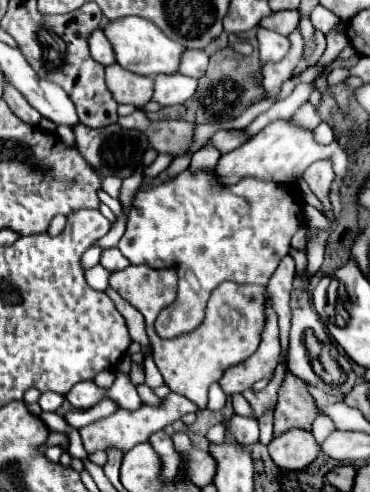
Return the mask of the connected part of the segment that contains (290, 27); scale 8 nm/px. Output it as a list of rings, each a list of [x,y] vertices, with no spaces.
[[[278,11],[278,13],[272,13],[268,15],[266,19],[262,19],[262,27],[266,29],[272,29],[272,31],[278,31],[280,35],[290,35],[296,27],[298,27],[298,11]]]

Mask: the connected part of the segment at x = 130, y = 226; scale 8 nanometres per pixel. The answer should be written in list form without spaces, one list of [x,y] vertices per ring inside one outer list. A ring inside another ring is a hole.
[[[190,169],[182,171],[180,175],[176,175],[170,183],[162,183],[158,187],[152,187],[152,189],[146,189],[146,191],[138,191],[136,197],[134,197],[134,207],[130,211],[130,217],[128,217],[128,223],[126,223],[126,231],[118,243],[118,249],[122,251],[122,255],[132,263],[132,265],[148,265],[152,269],[176,269],[178,273],[178,301],[172,303],[170,307],[166,307],[158,319],[156,319],[156,331],[160,337],[176,337],[180,333],[188,333],[192,331],[194,327],[198,327],[204,319],[204,307],[206,307],[206,299],[210,297],[210,291],[222,283],[222,281],[236,281],[236,283],[254,283],[254,285],[268,285],[268,279],[270,275],[276,271],[278,263],[282,261],[282,257],[288,255],[290,251],[290,241],[292,237],[296,235],[296,231],[300,229],[304,221],[304,207],[302,207],[302,201],[296,193],[296,185],[294,183],[276,183],[276,181],[262,181],[262,179],[256,179],[256,177],[244,177],[240,179],[236,185],[220,185],[218,179],[214,177],[214,169],[210,171],[196,171],[192,173]]]

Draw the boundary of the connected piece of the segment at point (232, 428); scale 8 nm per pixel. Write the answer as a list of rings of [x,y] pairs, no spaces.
[[[234,415],[224,425],[230,431],[230,435],[242,445],[252,445],[252,443],[258,441],[258,423],[256,423],[256,419]]]

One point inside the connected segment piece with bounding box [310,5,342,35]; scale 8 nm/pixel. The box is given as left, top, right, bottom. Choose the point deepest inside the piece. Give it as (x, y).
(324, 20)

